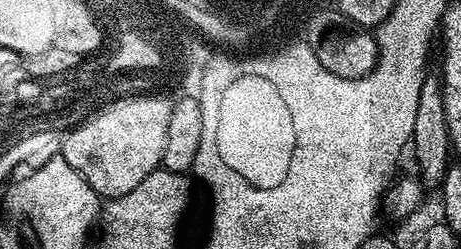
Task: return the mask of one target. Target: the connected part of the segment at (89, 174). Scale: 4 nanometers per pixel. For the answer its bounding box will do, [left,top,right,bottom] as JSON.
[61,95,172,198]

